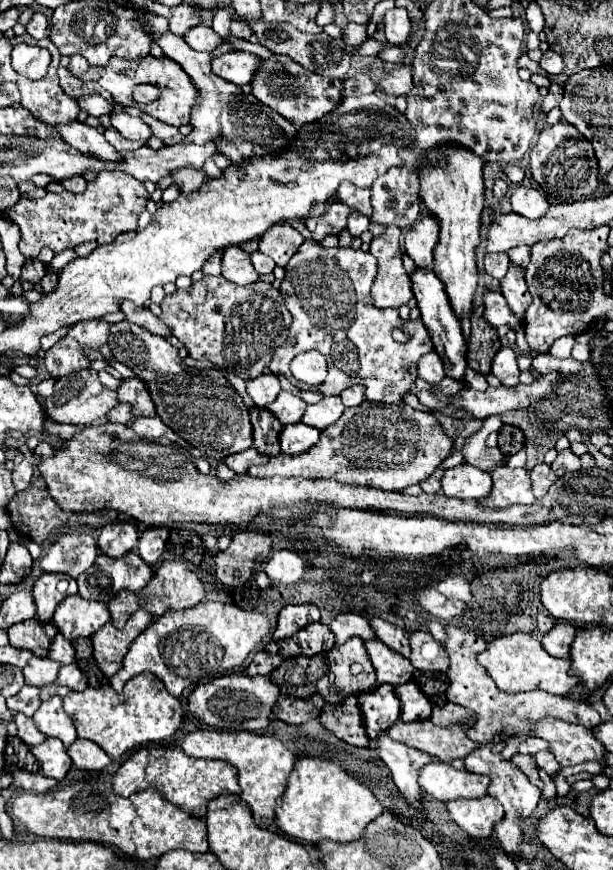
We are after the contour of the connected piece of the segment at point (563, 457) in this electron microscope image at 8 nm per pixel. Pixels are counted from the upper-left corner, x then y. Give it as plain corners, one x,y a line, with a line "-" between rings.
571,450
559,452
559,456
553,462
553,472
557,476
563,476
567,472
577,472
577,470
581,470
581,460

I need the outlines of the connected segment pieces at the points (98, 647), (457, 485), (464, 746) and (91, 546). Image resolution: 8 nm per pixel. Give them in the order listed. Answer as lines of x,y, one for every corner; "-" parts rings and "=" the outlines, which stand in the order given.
137,610
135,614
129,616
125,628
117,630
111,622
107,622
93,638
93,658
99,666
99,670
105,676
113,676
119,666
121,660
125,658
131,642
153,622
153,616
145,610
=
459,464
455,468
447,468
441,478
443,492
453,498
471,498
481,500
491,490
491,476
487,472
477,470
469,464
=
397,720
389,728
389,736
395,742
403,742
433,758
439,758
445,764
451,764
455,758
465,758
469,752
481,746
479,742
467,738
467,734
461,730
461,724
441,728
435,726
431,720
411,724
=
63,534
59,536
47,554
39,560
43,572
67,574
77,578
83,570
93,566
97,558
97,544
89,534

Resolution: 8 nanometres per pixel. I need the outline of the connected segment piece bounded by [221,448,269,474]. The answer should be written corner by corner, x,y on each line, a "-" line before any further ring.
249,448
249,450
241,452
241,454
231,454
231,456
223,458
221,462
225,462
235,474
245,474
251,464
265,464
267,460
269,458
265,458
263,454
257,454
257,450

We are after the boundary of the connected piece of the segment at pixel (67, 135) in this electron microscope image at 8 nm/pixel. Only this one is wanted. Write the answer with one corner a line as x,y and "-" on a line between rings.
73,120
65,126
55,126
55,130
67,144
71,144
81,154
89,154
93,158
111,162
117,162
119,158
117,150
113,150
113,146
103,138
103,134
97,132
97,128
87,126
85,122

